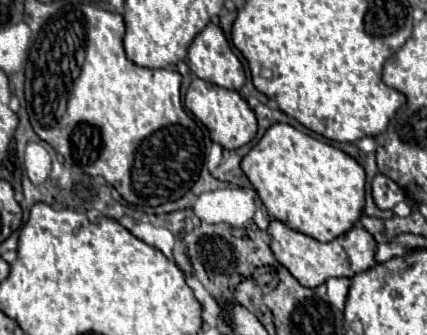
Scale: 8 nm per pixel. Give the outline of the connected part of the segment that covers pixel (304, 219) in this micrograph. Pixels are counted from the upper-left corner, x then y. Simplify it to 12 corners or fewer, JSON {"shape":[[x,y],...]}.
{"shape":[[271,125],[241,169],[271,219],[317,241],[353,227],[365,171]]}

